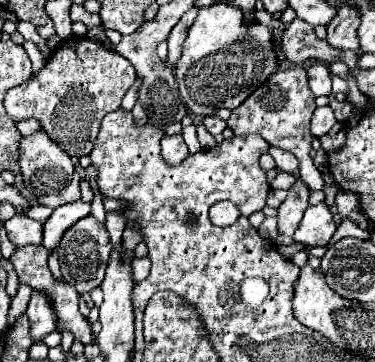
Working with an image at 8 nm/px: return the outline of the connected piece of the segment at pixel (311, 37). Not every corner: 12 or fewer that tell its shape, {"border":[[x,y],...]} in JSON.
{"border":[[294,18],[284,30],[280,48],[290,64],[308,58],[326,64],[342,60],[356,68],[354,52],[330,48],[312,26]]}

